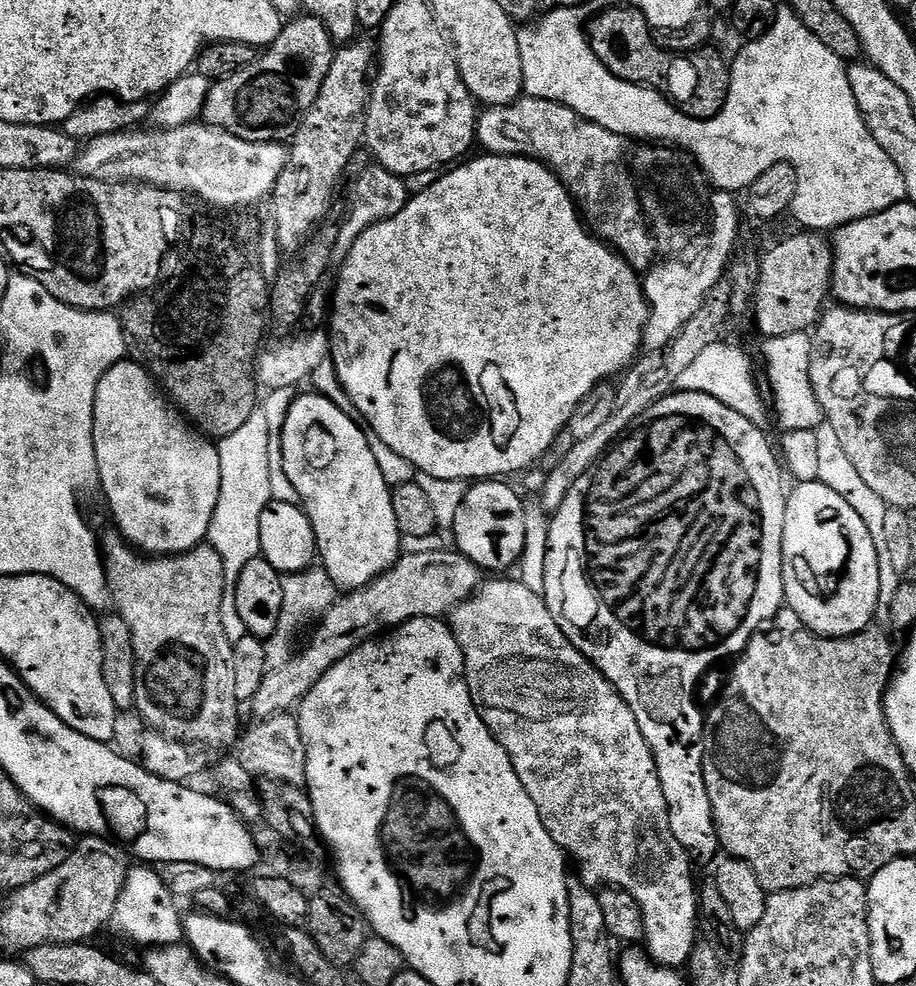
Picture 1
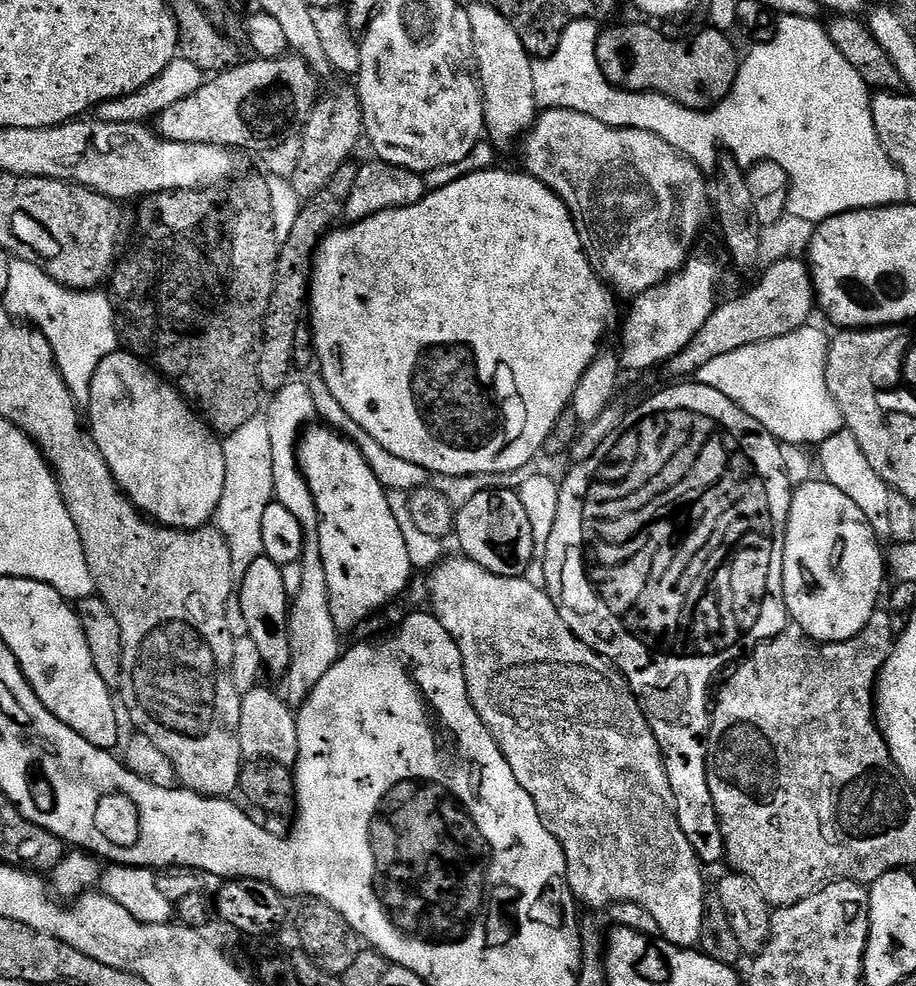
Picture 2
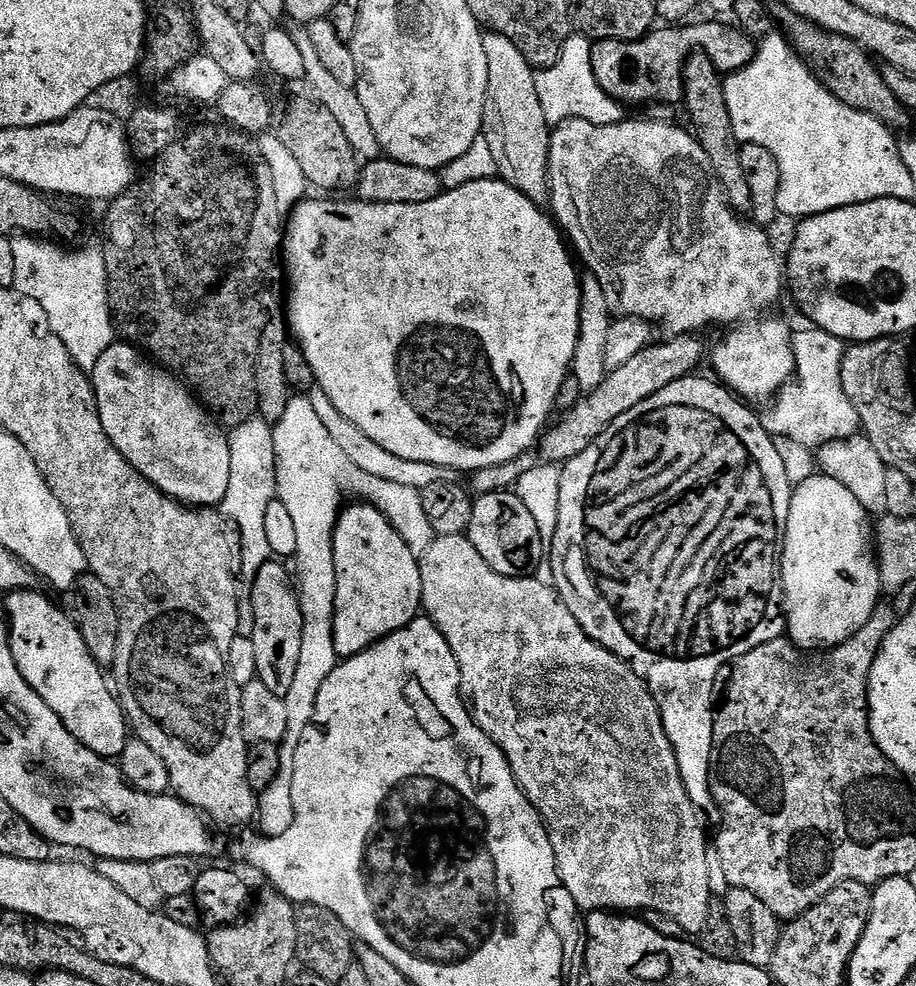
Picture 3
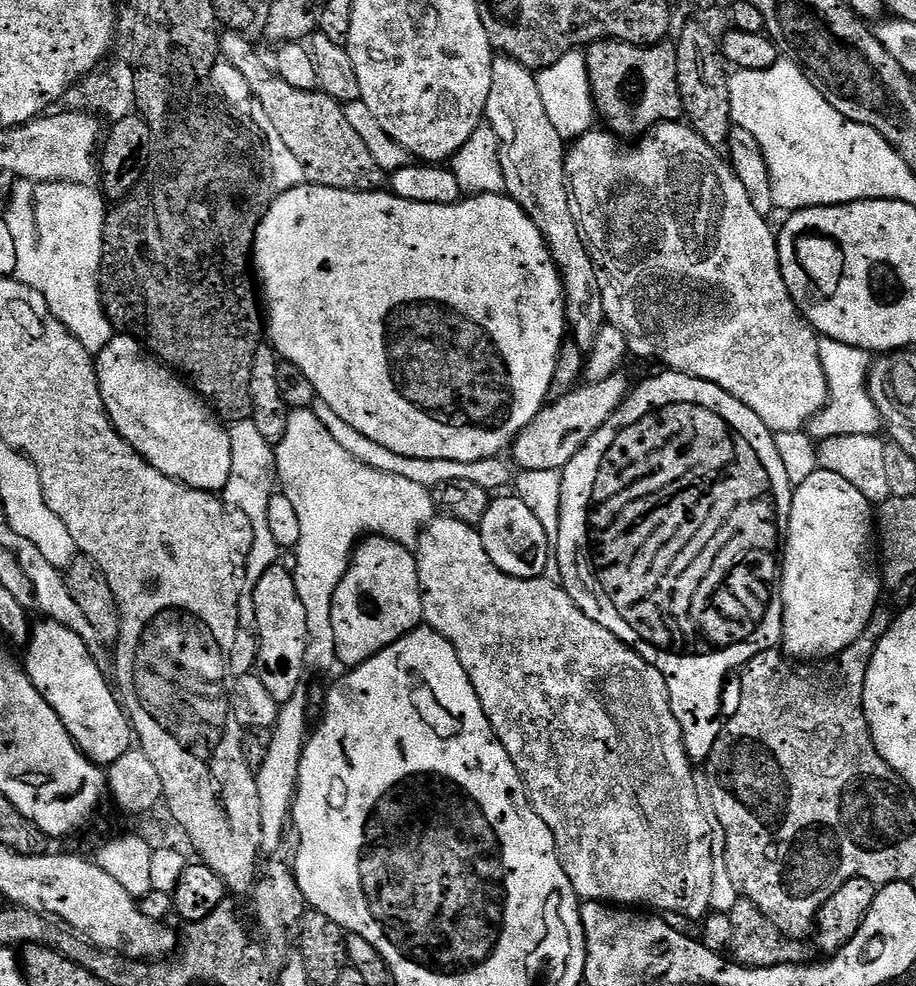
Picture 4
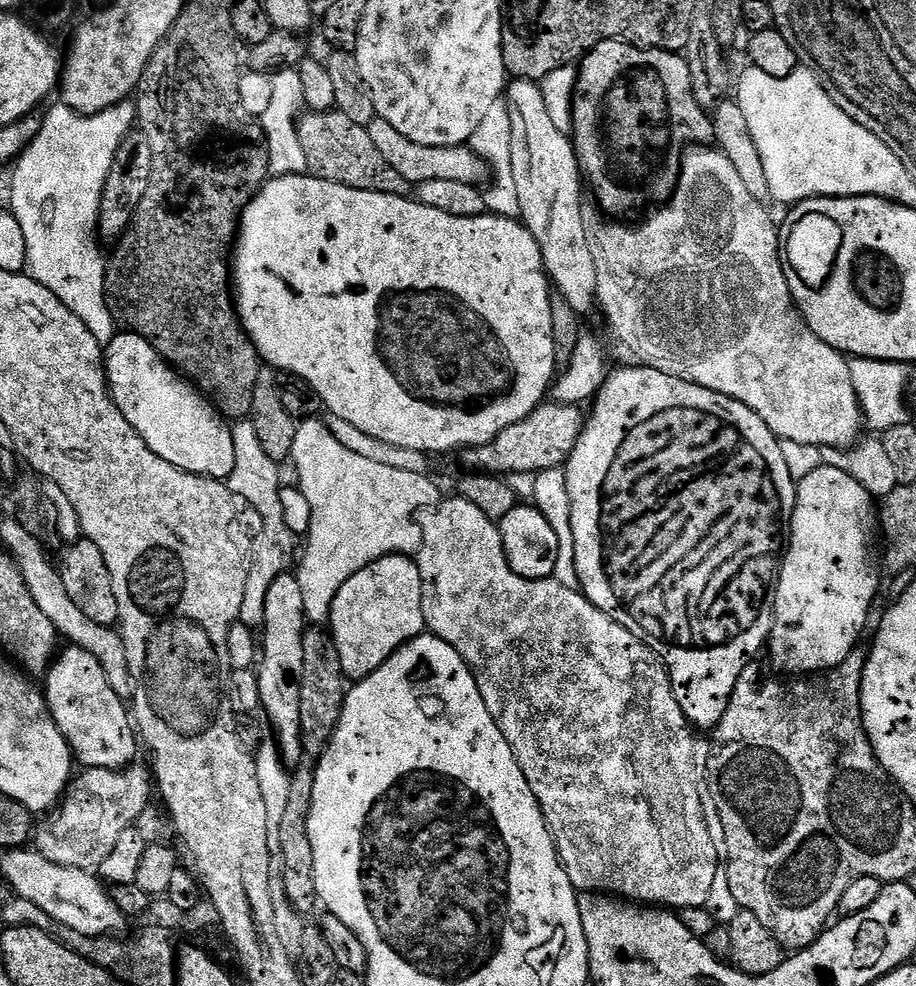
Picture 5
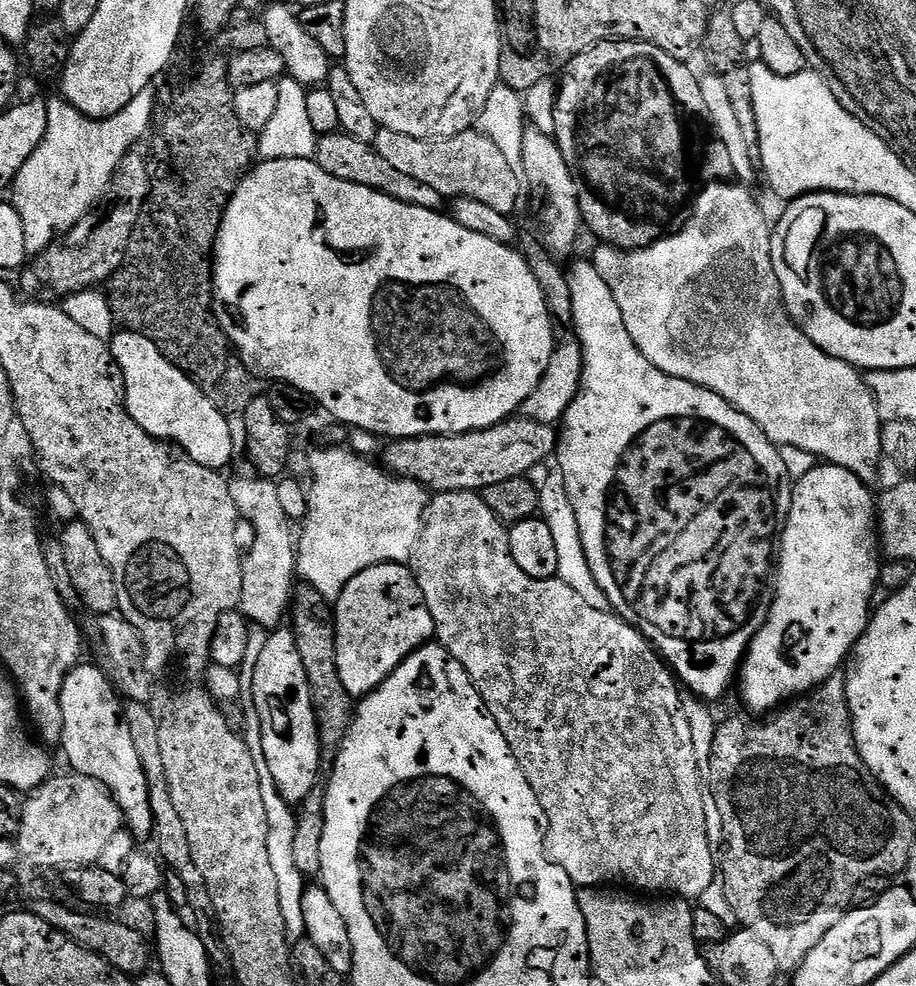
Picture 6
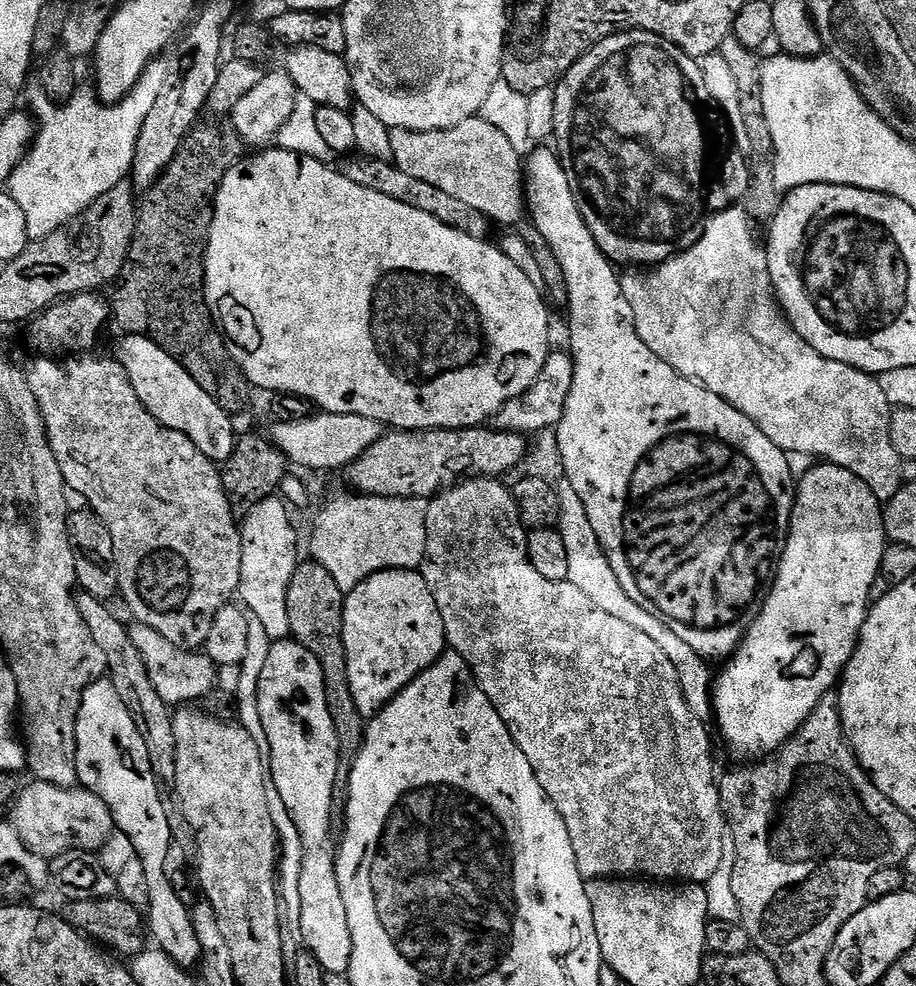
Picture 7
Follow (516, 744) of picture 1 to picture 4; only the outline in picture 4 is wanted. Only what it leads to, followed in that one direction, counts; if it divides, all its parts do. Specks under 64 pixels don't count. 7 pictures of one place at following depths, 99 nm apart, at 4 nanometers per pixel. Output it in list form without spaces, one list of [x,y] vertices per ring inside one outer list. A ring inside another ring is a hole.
[[[447,518],[433,519],[420,533],[420,543],[416,545],[414,555],[424,607],[423,623],[442,634],[442,638],[446,638],[454,646],[478,694],[478,702],[482,702],[482,710],[486,710],[494,734],[502,742],[506,754],[510,754],[510,762],[514,762],[528,790],[529,804],[538,818],[542,818],[542,822],[550,826],[550,834],[554,834],[560,861],[577,896],[581,901],[598,900],[612,906],[639,906],[660,914],[686,914],[686,918],[703,921],[710,912],[710,885],[714,878],[714,841],[711,840],[713,825],[706,815],[705,805],[704,808],[700,805],[702,792],[701,789],[700,792],[696,789],[696,780],[692,777],[694,764],[686,754],[682,726],[678,726],[678,718],[674,718],[674,710],[670,706],[670,690],[666,686],[666,678],[646,657],[634,651],[629,644],[622,643],[610,630],[606,630],[606,626],[598,626],[598,622],[584,613],[559,583],[551,584],[548,578],[523,580],[498,570],[498,566],[490,562],[490,554],[486,554],[486,546],[482,546],[480,533],[473,525]]]

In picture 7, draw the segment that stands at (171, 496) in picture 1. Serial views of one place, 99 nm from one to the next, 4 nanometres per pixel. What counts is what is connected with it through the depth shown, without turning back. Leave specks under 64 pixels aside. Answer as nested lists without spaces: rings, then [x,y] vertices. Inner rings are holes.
[[[124,334],[119,338],[115,359],[119,360],[122,370],[126,370],[126,378],[130,378],[130,386],[134,386],[134,394],[138,394],[142,406],[162,427],[186,434],[206,458],[214,462],[228,460],[238,439],[238,432],[232,429],[233,417],[224,412],[222,406],[218,406],[218,402],[214,402],[214,398],[210,398],[190,374],[186,374],[179,362],[162,350],[162,346],[141,336]]]

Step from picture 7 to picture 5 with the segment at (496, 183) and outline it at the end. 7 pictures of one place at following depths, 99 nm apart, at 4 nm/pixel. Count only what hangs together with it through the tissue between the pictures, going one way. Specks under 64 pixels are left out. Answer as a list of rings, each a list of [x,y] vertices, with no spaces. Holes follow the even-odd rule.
[[[381,119],[367,125],[367,130],[374,146],[378,146],[382,158],[386,158],[386,162],[390,162],[390,166],[394,166],[394,170],[398,170],[398,174],[402,174],[402,178],[406,178],[409,185],[415,186],[424,180],[434,178],[440,180],[447,178],[454,182],[466,182],[477,186],[489,183],[490,169],[487,162],[478,154],[474,154],[471,147],[418,146],[418,142],[410,142],[410,138],[402,138],[402,134],[398,134],[398,130],[390,126],[390,122]]]

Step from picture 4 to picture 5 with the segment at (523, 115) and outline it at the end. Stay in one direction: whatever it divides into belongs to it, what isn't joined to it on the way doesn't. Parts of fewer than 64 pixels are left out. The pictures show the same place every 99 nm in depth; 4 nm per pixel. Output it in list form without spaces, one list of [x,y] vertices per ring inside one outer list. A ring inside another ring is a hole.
[[[513,79],[507,85],[506,99],[510,110],[510,159],[514,162],[514,183],[520,203],[519,219],[538,242],[544,259],[544,271],[548,274],[551,287],[570,304],[579,317],[587,317],[587,312],[597,307],[598,273],[594,271],[594,254],[590,254],[589,225],[584,224],[584,196],[580,193],[582,173],[580,163],[576,160],[576,149],[572,147],[569,133],[554,126],[537,81]]]

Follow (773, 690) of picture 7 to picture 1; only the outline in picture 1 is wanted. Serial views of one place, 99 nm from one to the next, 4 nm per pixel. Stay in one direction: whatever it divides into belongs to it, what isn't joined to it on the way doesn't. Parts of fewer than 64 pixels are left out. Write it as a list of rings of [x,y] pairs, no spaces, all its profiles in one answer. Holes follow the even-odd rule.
[[[819,480],[797,483],[787,493],[786,518],[782,530],[782,574],[787,607],[802,618],[804,625],[818,636],[853,636],[873,623],[879,598],[878,553],[866,522],[830,486]]]

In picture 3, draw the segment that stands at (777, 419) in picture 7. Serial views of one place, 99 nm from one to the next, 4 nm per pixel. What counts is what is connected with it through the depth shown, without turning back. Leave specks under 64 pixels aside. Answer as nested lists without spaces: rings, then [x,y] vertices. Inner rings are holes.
[[[625,118],[622,122],[610,126],[594,126],[594,122],[585,120],[567,120],[552,132],[550,142],[550,158],[548,159],[548,191],[550,193],[550,212],[557,225],[566,233],[575,255],[582,261],[591,275],[602,282],[602,290],[606,290],[606,298],[613,310],[620,316],[637,316],[639,320],[657,322],[664,320],[664,328],[669,337],[685,334],[703,333],[703,328],[711,324],[740,324],[716,349],[711,349],[710,364],[716,367],[715,375],[737,397],[745,401],[764,400],[775,397],[780,389],[793,379],[796,371],[796,354],[792,348],[794,339],[793,329],[788,329],[784,320],[776,316],[764,316],[780,300],[780,291],[786,288],[786,268],[782,263],[782,256],[776,253],[772,240],[765,229],[755,222],[749,222],[732,211],[724,196],[723,186],[715,176],[714,168],[710,164],[705,150],[699,144],[695,135],[676,124],[667,124],[664,120],[632,120]]]

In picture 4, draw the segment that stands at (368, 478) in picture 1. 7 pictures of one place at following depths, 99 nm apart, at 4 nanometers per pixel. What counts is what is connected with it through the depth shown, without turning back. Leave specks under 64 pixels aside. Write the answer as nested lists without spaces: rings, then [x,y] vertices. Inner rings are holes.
[[[370,536],[361,540],[332,599],[337,661],[345,664],[345,669],[356,668],[386,650],[386,646],[421,627],[423,618],[420,579],[413,549],[385,536]]]

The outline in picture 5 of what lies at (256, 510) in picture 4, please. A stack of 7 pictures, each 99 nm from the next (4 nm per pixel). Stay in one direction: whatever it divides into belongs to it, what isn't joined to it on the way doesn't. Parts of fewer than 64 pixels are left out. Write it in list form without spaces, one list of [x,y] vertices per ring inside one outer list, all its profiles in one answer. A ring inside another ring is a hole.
[[[245,418],[233,423],[231,430],[234,438],[234,470],[228,475],[227,486],[232,491],[233,497],[241,501],[244,499],[256,511],[256,516],[260,519],[261,526],[264,527],[260,532],[260,545],[256,548],[256,557],[253,560],[251,557],[247,565],[246,594],[242,594],[239,623],[250,629],[260,630],[263,629],[266,618],[266,594],[269,593],[274,578],[278,578],[283,572],[293,567],[294,557],[298,552],[297,537],[282,518],[281,465],[272,460],[270,454],[266,454],[266,450],[262,450],[262,442],[258,442],[258,433],[254,431],[251,419]]]

